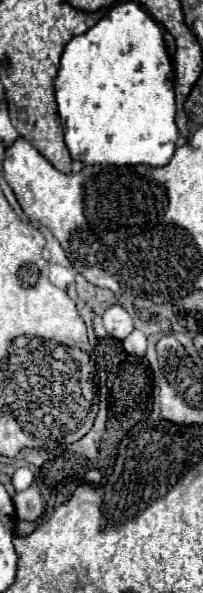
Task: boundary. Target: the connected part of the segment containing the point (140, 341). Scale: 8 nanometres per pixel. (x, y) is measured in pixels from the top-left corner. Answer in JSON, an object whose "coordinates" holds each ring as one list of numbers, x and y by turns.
{"coordinates":[[132,330,132,334,128,334,122,340,122,346,128,354,136,354,136,356,144,356,146,352,146,336,140,330]]}

